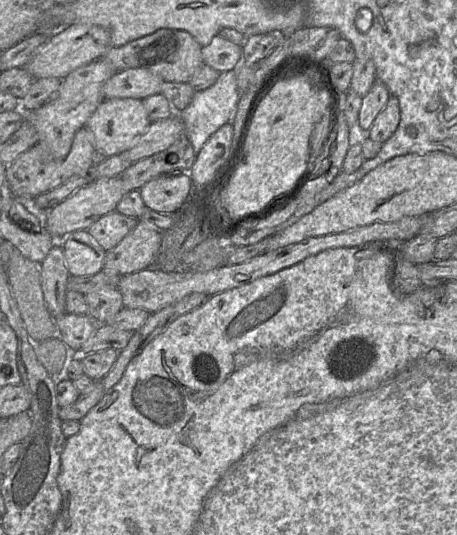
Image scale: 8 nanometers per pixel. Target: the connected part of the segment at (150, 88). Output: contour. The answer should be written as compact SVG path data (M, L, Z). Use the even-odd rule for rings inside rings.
M131 68L117 71L103 85L104 99L145 99L159 94L163 80L148 68Z

